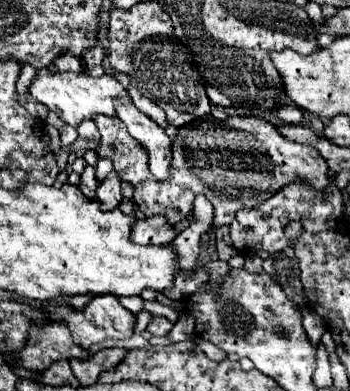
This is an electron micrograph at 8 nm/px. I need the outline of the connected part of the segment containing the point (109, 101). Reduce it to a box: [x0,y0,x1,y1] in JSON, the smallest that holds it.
[31,68,131,128]

